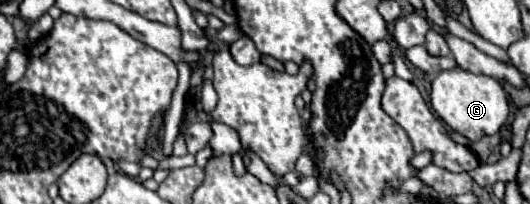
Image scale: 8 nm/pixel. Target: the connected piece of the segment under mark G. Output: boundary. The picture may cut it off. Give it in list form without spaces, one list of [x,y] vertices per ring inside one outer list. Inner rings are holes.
[[[463,68],[445,70],[433,80],[431,106],[449,128],[469,142],[477,142],[487,134],[497,134],[509,116],[509,98],[503,86],[491,76],[477,76]]]

